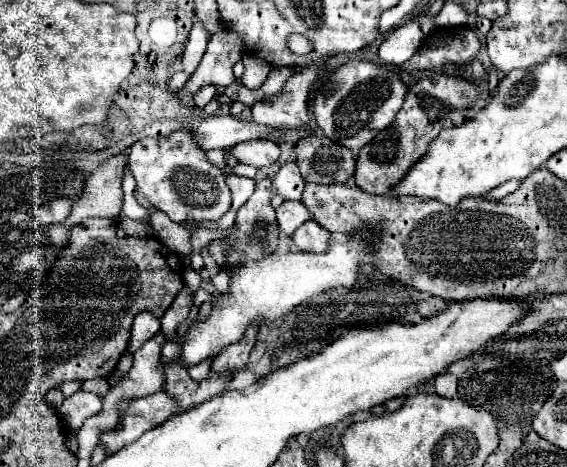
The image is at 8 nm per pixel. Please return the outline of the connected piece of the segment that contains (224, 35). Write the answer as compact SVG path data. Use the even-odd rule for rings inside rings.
M222 30L218 34L212 34L204 52L202 62L198 64L196 72L190 76L188 84L184 86L184 92L194 94L198 88L206 84L214 86L228 86L234 82L232 66L244 56L244 45L240 38L232 36L229 30Z

